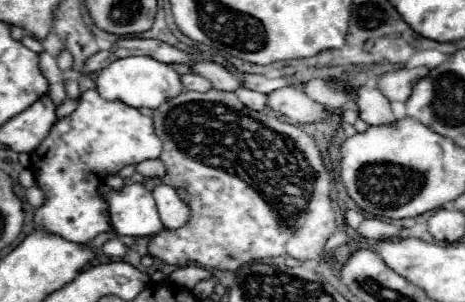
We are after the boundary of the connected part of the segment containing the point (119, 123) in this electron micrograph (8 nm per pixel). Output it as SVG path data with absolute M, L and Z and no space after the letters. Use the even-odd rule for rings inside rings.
M95 89L85 91L81 95L79 107L59 119L49 131L49 137L43 139L43 143L33 151L33 167L35 167L35 181L37 187L45 193L45 203L35 209L33 221L35 227L51 233L61 235L63 239L69 239L73 243L87 243L93 237L97 237L103 231L109 231L109 205L105 203L105 197L101 193L101 185L105 175L119 173L125 165L137 165L145 159L157 159L161 155L161 141L153 131L151 117L145 117L139 113L139 109L129 107L121 101L107 101L103 99Z

